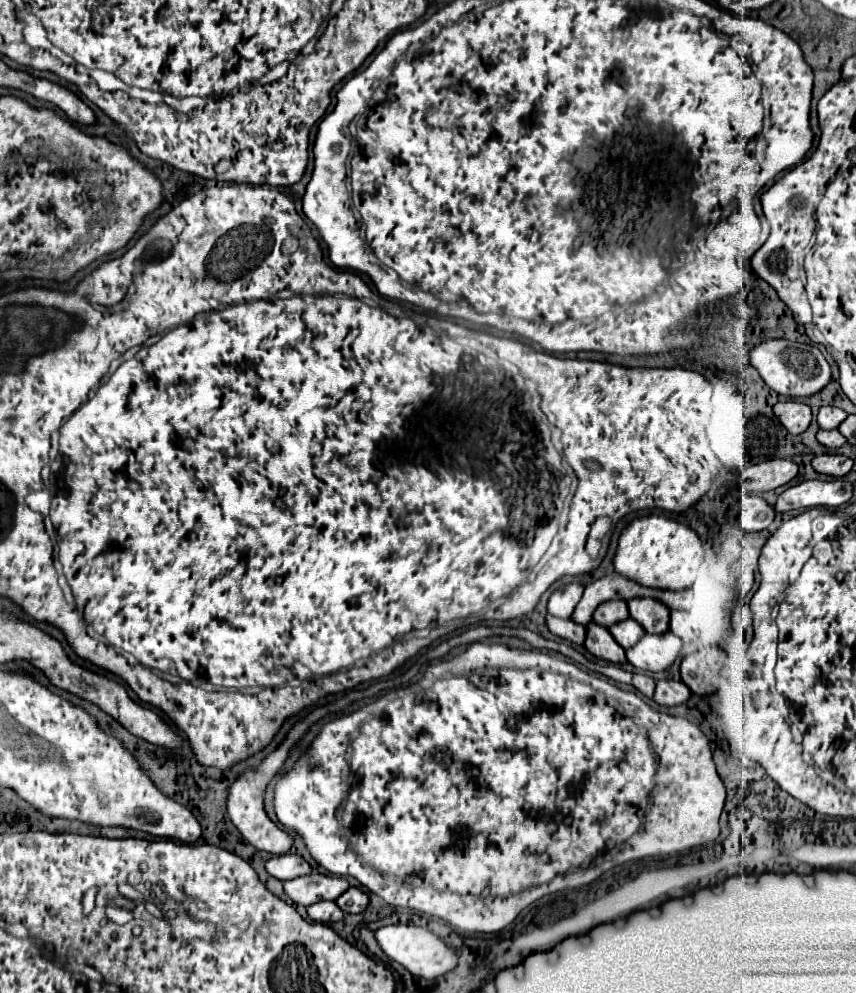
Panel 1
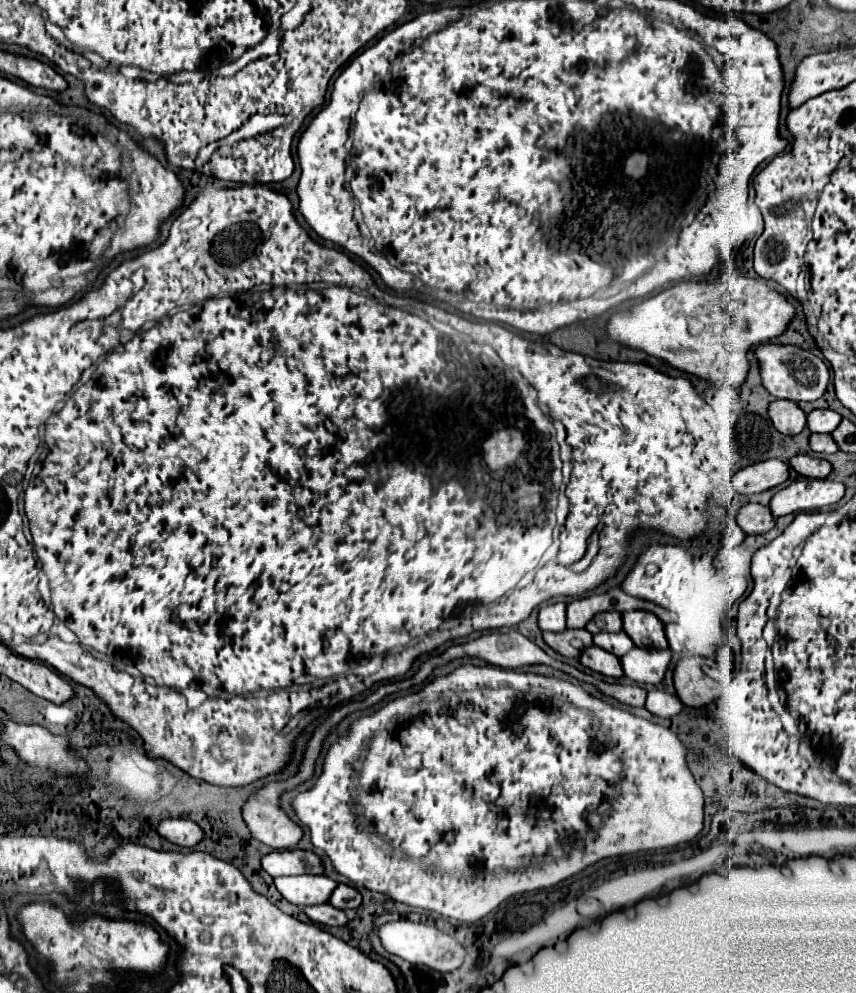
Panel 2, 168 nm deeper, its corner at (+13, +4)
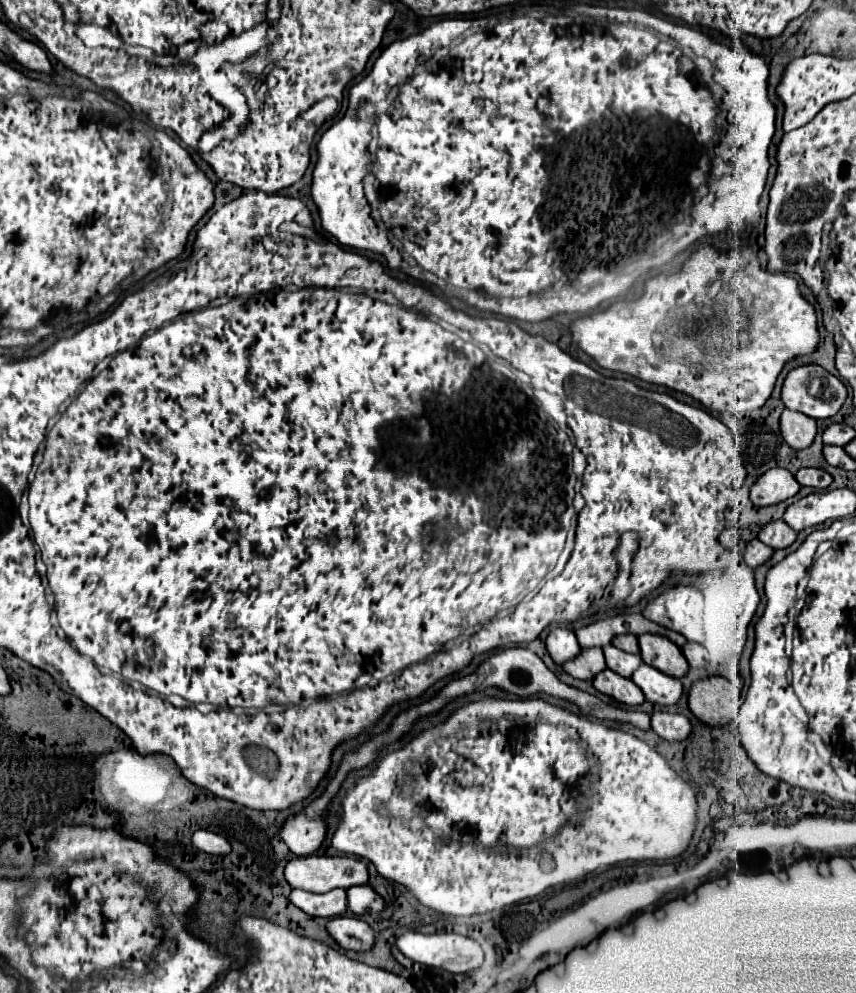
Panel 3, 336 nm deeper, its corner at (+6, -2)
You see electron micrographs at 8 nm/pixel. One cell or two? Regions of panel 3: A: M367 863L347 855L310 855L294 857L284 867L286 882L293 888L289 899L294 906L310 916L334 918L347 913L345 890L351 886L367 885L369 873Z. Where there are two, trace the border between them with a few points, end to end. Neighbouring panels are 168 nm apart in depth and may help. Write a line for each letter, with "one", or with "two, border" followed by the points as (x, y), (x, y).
A: two, border (293, 889), (300, 888), (320, 893), (337, 887), (341, 887), (344, 890)

